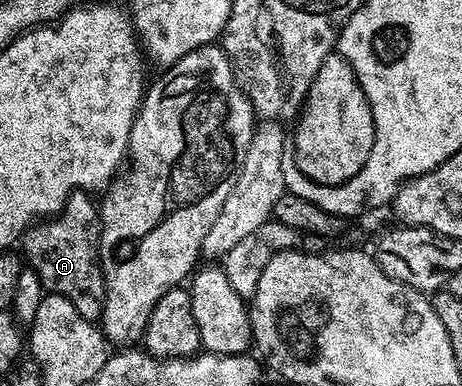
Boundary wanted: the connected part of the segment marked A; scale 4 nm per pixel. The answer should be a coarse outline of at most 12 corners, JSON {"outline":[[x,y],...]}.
{"outline":[[74,191],[20,240],[51,294],[99,322],[100,207]]}

